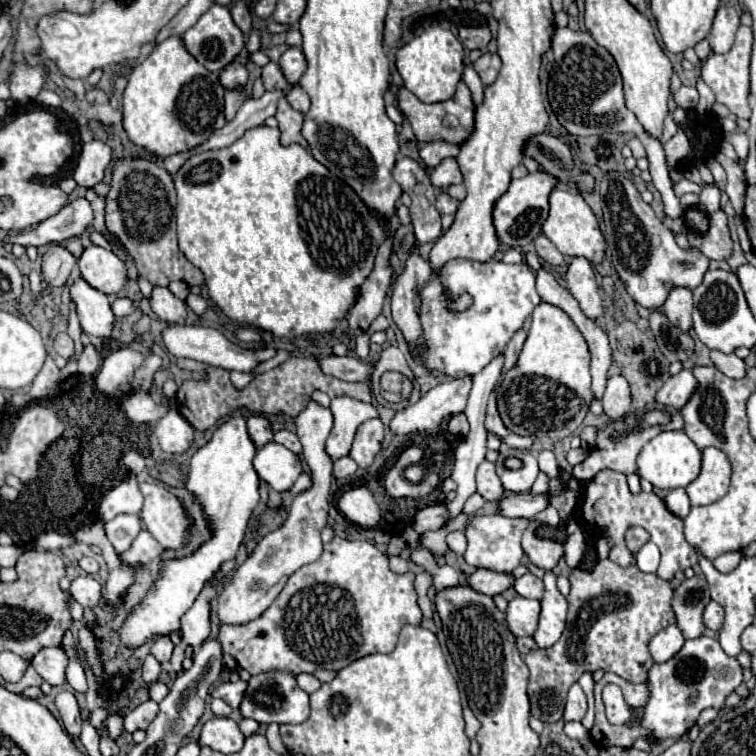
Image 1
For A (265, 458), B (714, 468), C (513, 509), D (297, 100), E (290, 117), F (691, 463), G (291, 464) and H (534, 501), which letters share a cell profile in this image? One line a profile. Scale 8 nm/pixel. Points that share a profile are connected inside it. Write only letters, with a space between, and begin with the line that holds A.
A G
B
C H
D
E
F

